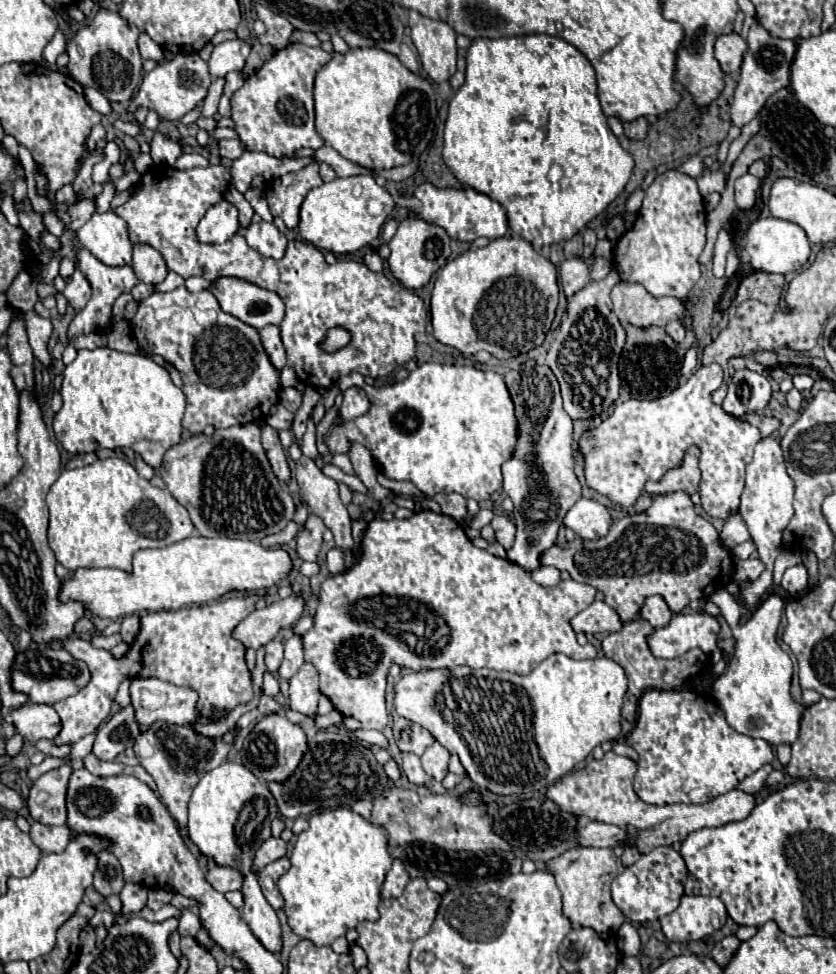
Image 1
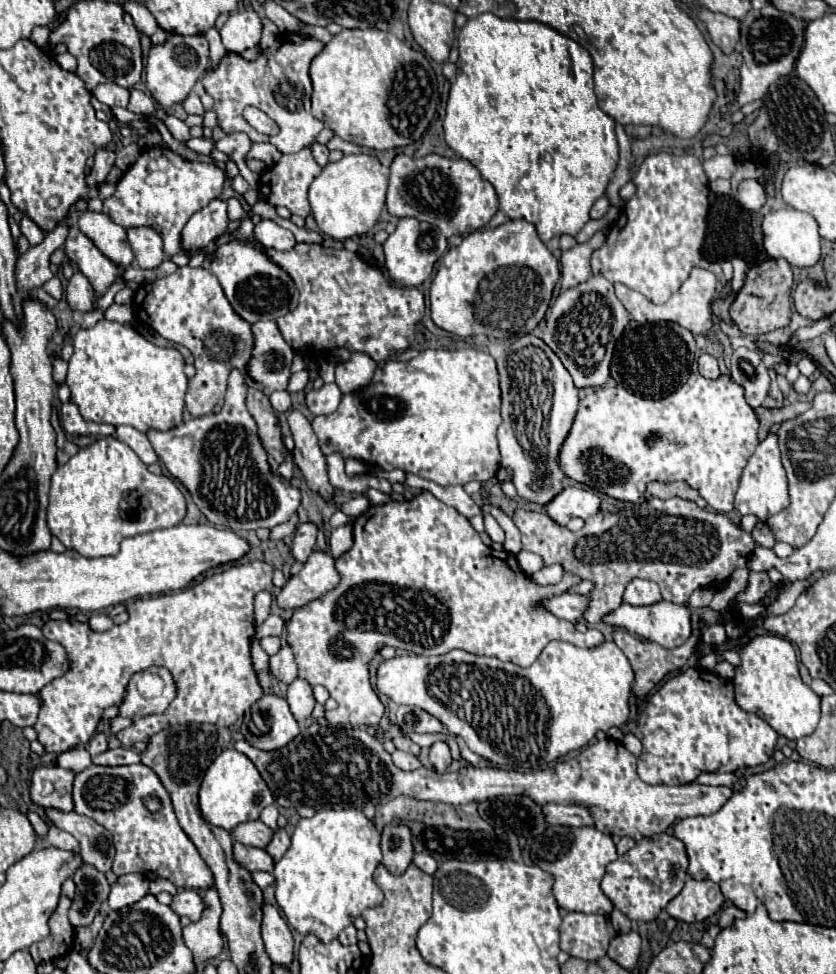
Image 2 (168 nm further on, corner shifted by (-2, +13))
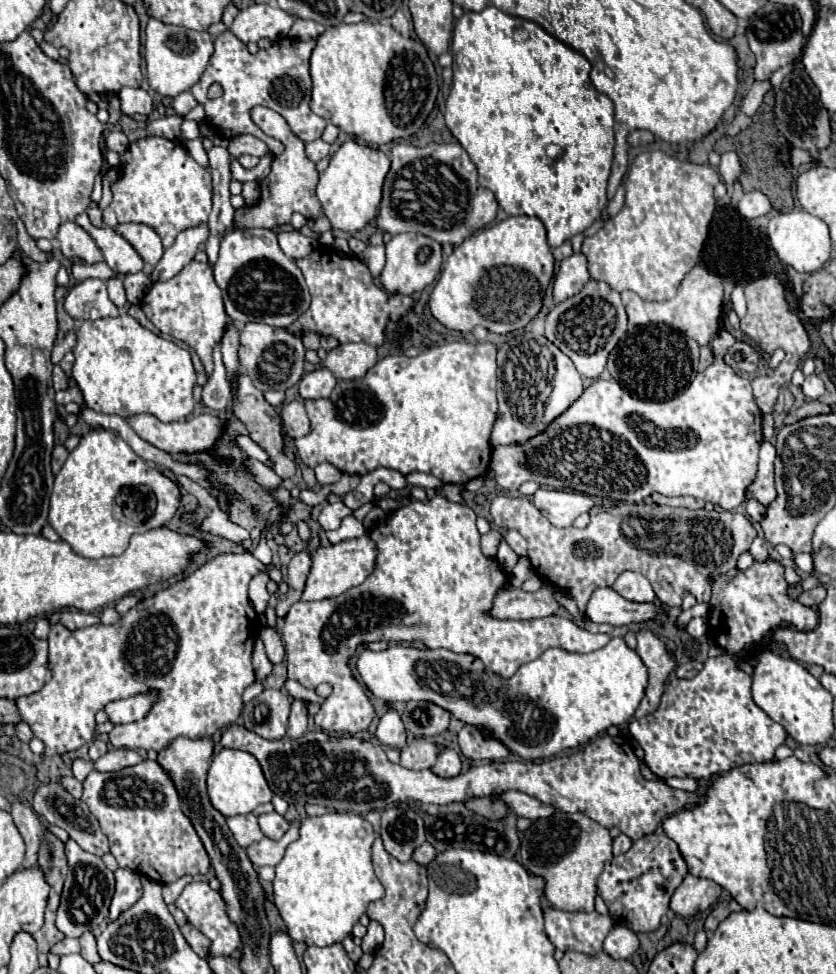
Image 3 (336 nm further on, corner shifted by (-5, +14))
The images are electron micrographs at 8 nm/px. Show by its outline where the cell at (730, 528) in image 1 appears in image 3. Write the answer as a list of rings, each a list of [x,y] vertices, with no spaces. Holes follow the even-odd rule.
[[[755,498],[747,500],[745,504],[747,504],[747,514],[749,514],[755,522],[761,522],[761,520],[763,520],[763,516],[765,516],[765,506],[763,506],[761,502],[757,502]]]

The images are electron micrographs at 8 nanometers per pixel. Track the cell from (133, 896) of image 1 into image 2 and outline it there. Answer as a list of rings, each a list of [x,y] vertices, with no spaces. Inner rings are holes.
[[[140,873],[122,875],[112,887],[108,903],[112,909],[122,909],[140,901],[146,893],[148,893],[148,879],[144,875]]]

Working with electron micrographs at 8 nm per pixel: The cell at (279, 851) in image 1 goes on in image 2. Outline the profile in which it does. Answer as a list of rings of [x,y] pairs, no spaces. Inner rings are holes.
[[[248,821],[248,823],[238,825],[238,829],[234,829],[236,841],[250,847],[258,847],[258,849],[266,849],[272,837],[274,837],[274,829],[266,827],[262,821]]]

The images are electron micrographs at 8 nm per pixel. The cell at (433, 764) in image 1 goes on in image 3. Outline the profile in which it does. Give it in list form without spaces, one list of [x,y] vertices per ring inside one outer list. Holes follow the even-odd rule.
[[[445,748],[431,770],[433,770],[437,776],[441,776],[441,778],[459,776],[459,772],[461,772],[461,758],[459,758],[459,754],[457,754],[455,750]]]

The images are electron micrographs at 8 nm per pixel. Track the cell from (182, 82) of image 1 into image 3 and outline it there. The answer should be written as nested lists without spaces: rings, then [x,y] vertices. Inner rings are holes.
[[[155,18],[147,24],[145,36],[145,62],[147,62],[147,78],[149,86],[161,96],[177,96],[189,90],[201,78],[211,54],[213,54],[213,38],[209,32],[197,32],[183,26],[163,24]]]

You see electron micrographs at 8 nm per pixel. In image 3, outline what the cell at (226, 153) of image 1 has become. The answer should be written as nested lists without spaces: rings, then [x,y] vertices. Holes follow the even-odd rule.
[[[235,136],[233,140],[229,140],[229,152],[233,158],[241,156],[241,154],[251,154],[251,156],[265,156],[269,152],[267,144],[255,136]]]

